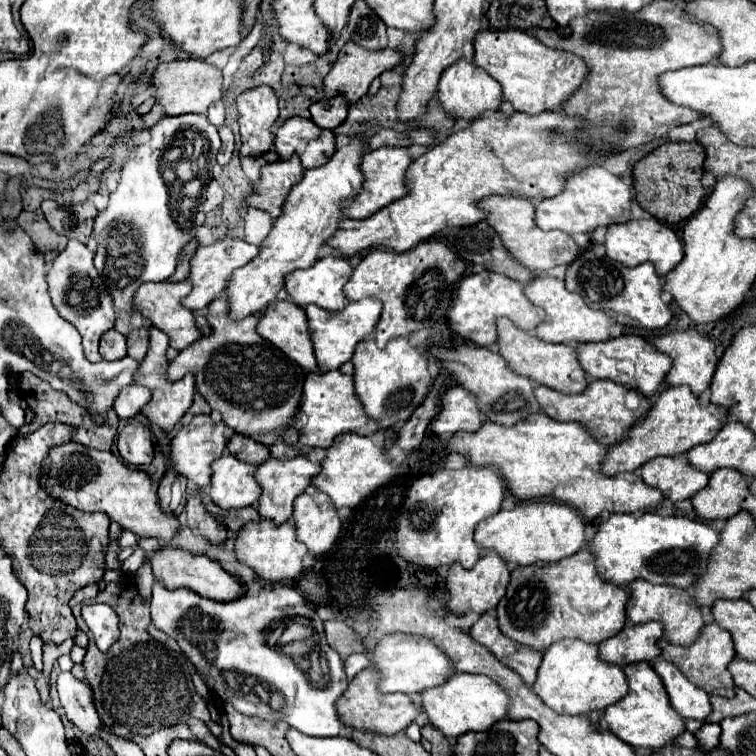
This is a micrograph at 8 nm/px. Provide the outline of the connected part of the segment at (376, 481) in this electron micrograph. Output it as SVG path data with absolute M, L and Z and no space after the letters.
M340 434L332 442L330 448L326 448L326 458L322 460L322 470L312 478L312 486L316 486L320 492L328 494L334 508L356 508L364 498L368 498L374 490L388 484L396 478L396 472L400 472L398 466L392 468L392 460L388 458L384 448L376 448L370 438L358 436L358 434Z

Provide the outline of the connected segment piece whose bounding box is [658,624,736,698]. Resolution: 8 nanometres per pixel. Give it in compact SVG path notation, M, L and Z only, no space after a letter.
M708 624L702 626L696 642L692 642L690 646L674 646L674 644L666 644L664 638L658 640L660 650L662 650L662 658L672 662L674 666L680 668L680 672L698 688L704 688L710 696L718 694L724 698L732 698L734 696L734 682L732 676L728 672L728 664L736 658L734 652L734 644L732 644L732 636L722 630L718 624Z

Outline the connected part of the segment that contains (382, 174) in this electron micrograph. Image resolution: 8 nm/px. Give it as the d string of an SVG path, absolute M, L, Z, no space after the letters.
M378 148L374 152L368 152L360 158L360 170L364 174L364 184L360 194L352 200L348 208L344 208L346 218L368 218L392 200L398 200L400 194L406 194L404 180L406 180L406 170L410 166L412 158L408 154L408 148Z

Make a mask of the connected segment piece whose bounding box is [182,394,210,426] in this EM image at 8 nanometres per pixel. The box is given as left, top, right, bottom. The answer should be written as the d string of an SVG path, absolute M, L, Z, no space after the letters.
M196 394L194 396L194 404L190 406L190 410L186 412L186 416L182 418L182 424L186 426L194 416L198 416L198 414L210 414L210 408L208 408L208 404L206 404L206 400L200 396L200 394Z

